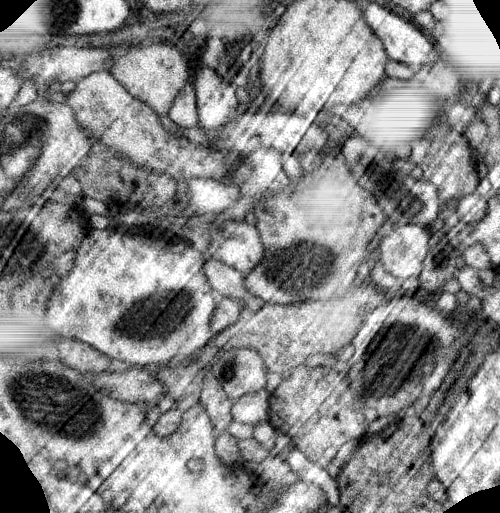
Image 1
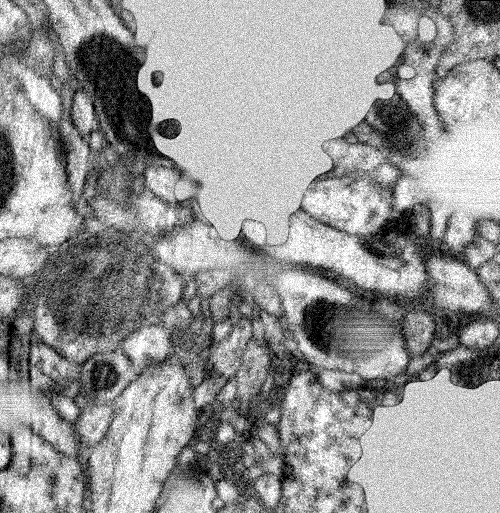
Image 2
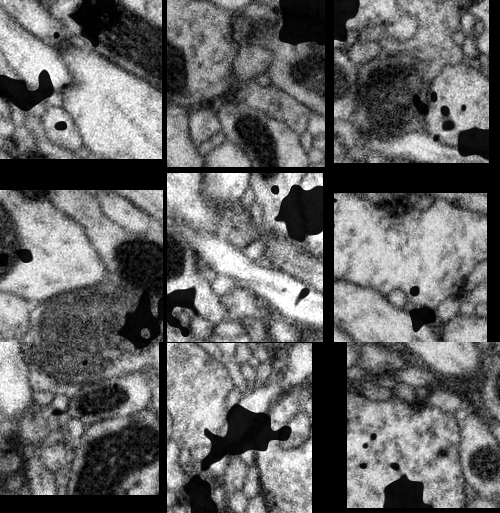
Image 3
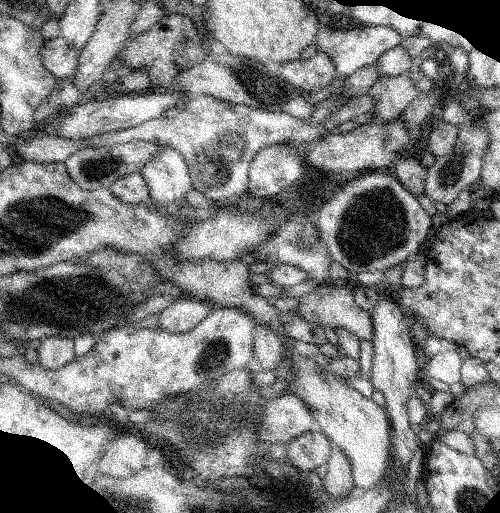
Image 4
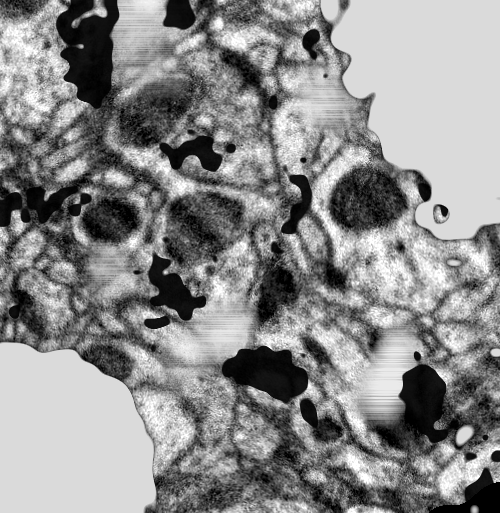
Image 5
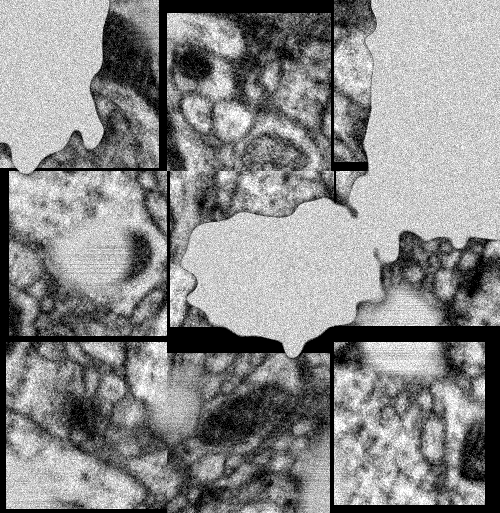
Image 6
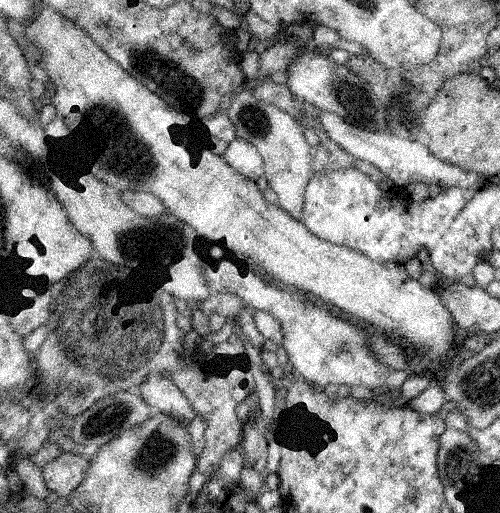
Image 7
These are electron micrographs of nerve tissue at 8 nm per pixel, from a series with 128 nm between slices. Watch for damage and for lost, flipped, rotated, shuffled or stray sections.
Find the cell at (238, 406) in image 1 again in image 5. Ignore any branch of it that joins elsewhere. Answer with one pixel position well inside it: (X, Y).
(293, 79)

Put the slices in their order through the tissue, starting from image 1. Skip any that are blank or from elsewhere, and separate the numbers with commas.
1, 5, 6, 4, 2, 7, 3

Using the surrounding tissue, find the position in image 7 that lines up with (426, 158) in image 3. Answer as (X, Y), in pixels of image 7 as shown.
(434, 173)

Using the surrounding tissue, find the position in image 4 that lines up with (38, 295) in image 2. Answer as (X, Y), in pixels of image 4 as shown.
(170, 467)

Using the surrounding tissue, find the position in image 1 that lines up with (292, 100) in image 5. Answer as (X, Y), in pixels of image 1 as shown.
(252, 409)

